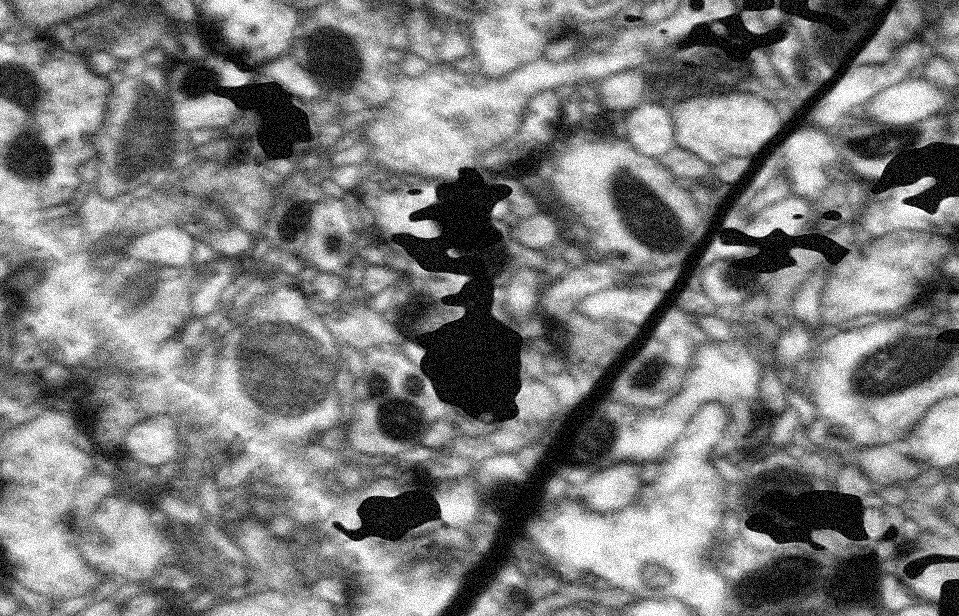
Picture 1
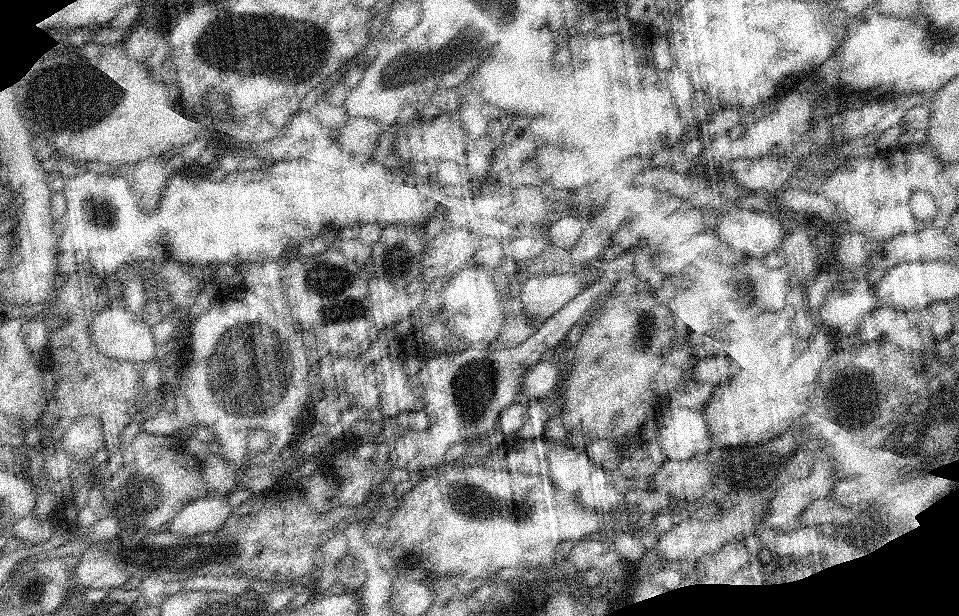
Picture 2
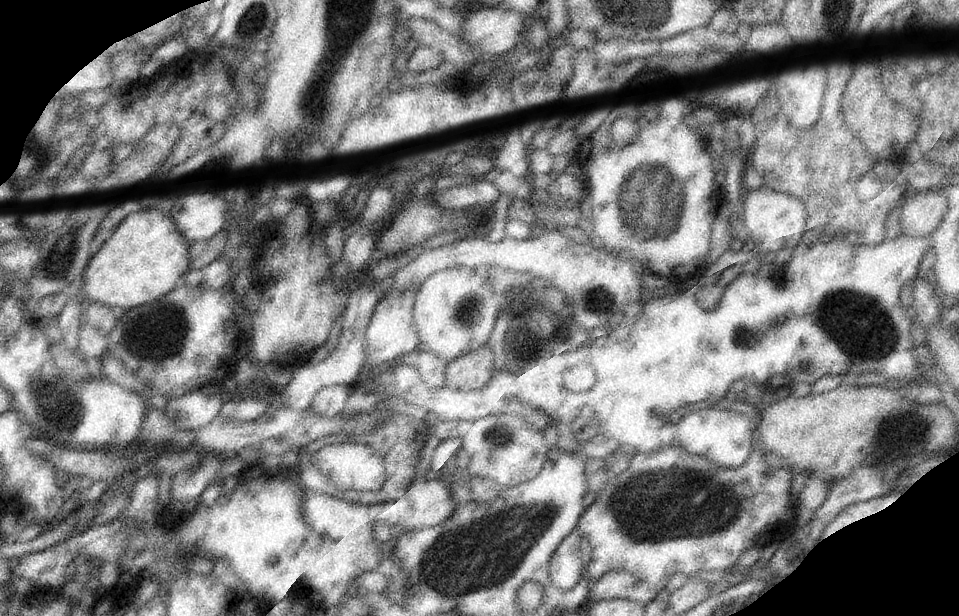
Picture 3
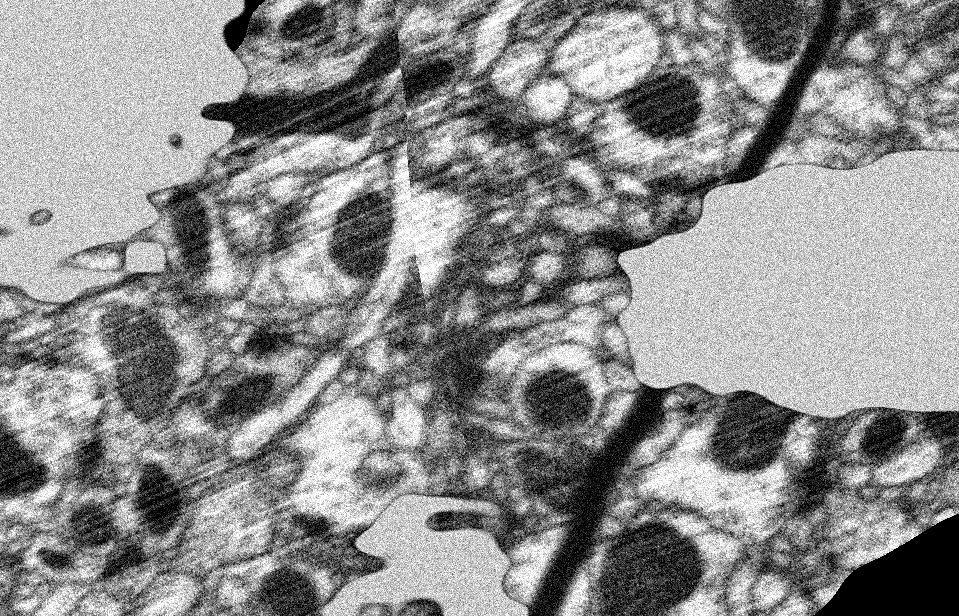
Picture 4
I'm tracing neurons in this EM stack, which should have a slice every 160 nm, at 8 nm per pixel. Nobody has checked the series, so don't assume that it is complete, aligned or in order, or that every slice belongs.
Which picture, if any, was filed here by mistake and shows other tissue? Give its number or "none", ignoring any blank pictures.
none

